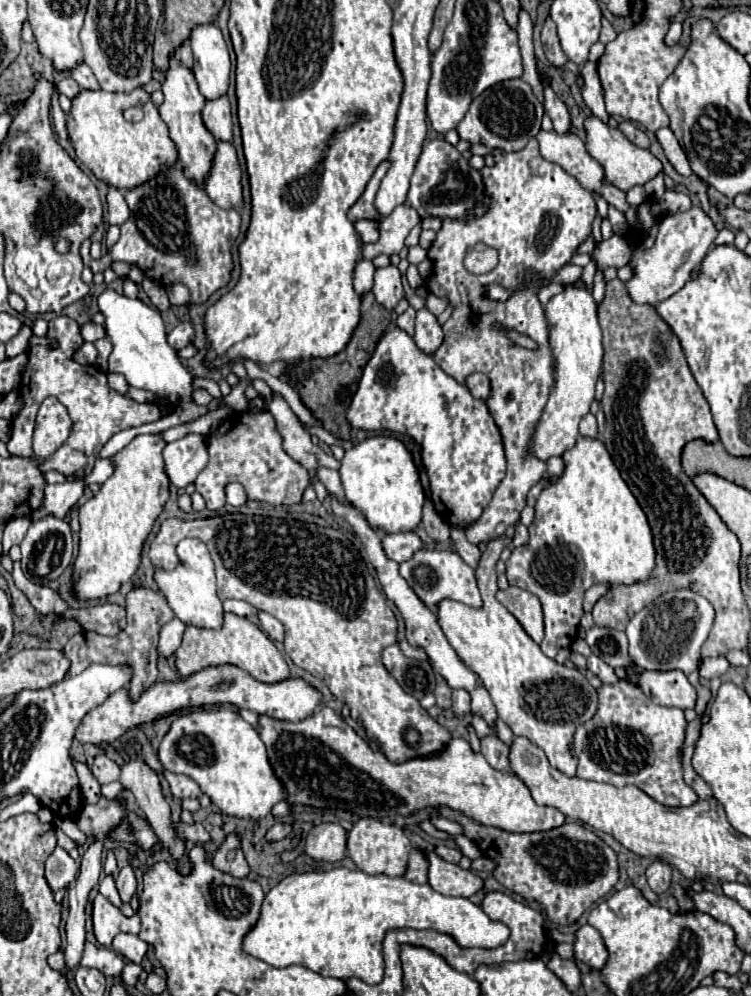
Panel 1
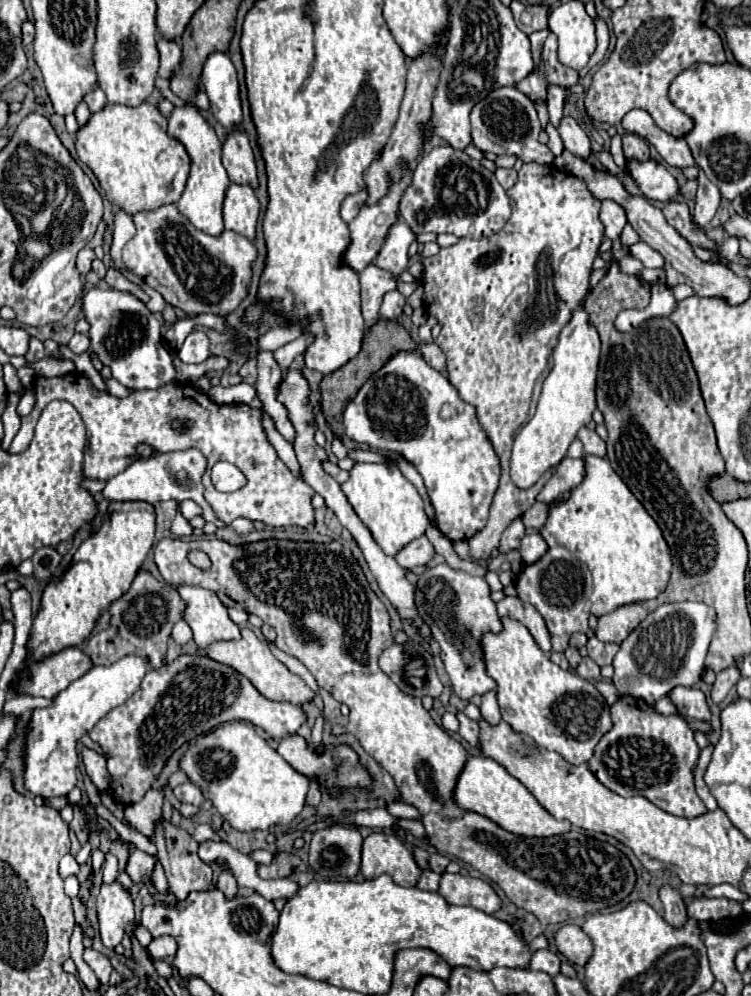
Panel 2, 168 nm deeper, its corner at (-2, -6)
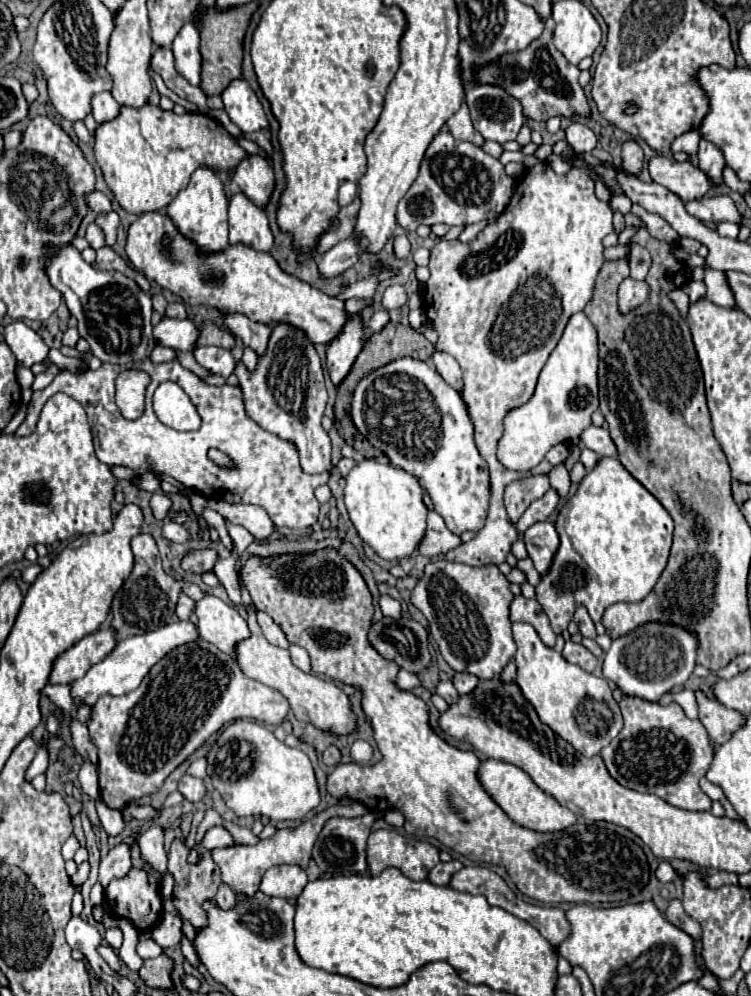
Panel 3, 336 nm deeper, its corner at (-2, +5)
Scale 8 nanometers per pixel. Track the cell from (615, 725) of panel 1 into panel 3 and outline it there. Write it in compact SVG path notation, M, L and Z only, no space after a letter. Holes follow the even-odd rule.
M626 696L618 704L620 704L620 710L622 710L622 716L624 716L624 728L600 752L610 776L626 788L632 788L632 790L638 790L638 792L652 792L652 794L660 796L662 800L666 800L668 804L672 804L676 808L710 810L712 800L698 786L698 780L706 774L706 770L712 762L712 756L714 756L708 732L702 726L702 722L686 718L678 704L662 706L658 702L648 702L648 700L642 700L642 698L636 698L636 696Z

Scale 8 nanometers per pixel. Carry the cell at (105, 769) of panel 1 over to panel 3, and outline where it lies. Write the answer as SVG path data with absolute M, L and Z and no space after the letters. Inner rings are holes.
M72 720L70 732L72 732L72 742L74 742L76 752L90 764L96 764L96 746L92 744L92 740L88 736L88 728L84 724L80 724L78 720Z

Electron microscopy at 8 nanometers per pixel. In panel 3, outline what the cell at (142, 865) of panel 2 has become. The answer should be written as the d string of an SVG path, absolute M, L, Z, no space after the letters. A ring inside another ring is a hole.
M152 826L150 830L146 830L140 840L140 856L142 860L154 870L158 872L158 880L164 878L166 874L166 850L164 850L164 832L158 826Z

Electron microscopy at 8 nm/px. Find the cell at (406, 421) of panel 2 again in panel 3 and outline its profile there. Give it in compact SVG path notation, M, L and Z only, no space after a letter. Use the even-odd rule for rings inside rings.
M404 356L362 378L350 400L350 418L370 444L392 460L392 466L420 478L450 532L478 532L484 526L490 502L488 464L476 448L460 392L446 384L430 362Z

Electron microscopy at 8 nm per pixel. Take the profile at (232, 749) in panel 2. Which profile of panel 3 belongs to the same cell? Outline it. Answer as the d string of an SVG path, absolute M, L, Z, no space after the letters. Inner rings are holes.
M234 720L222 728L222 734L214 742L214 746L206 754L208 776L212 778L214 788L222 794L226 806L236 816L266 816L276 822L284 820L302 820L310 810L314 810L320 802L316 778L308 756L300 748L288 748L280 742L268 728L258 724L256 720Z

